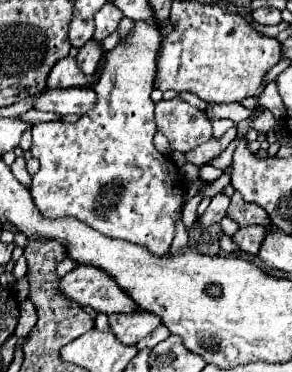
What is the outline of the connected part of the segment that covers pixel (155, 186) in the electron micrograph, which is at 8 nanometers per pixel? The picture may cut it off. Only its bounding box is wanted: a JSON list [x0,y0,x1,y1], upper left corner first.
[32,21,184,255]

